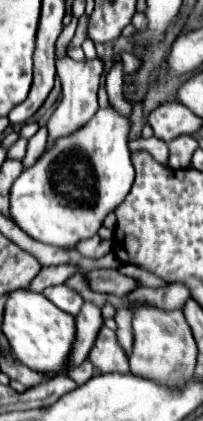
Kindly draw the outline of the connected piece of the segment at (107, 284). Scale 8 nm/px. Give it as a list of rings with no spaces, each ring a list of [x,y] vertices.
[[[94,270],[88,274],[88,280],[92,290],[116,294],[116,296],[124,296],[134,288],[138,288],[138,282],[134,278],[124,276],[118,270]]]

